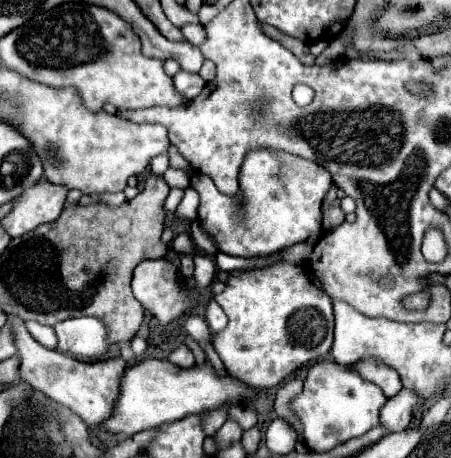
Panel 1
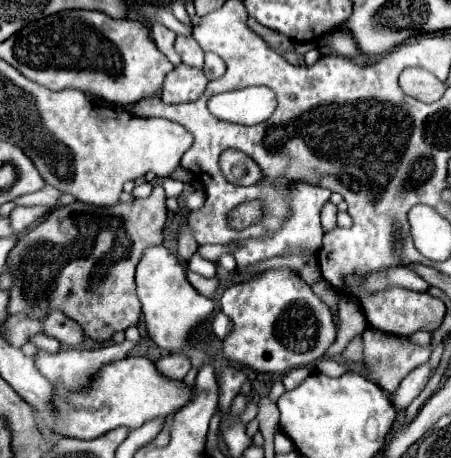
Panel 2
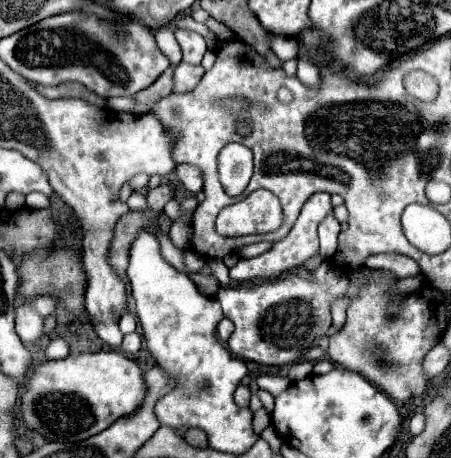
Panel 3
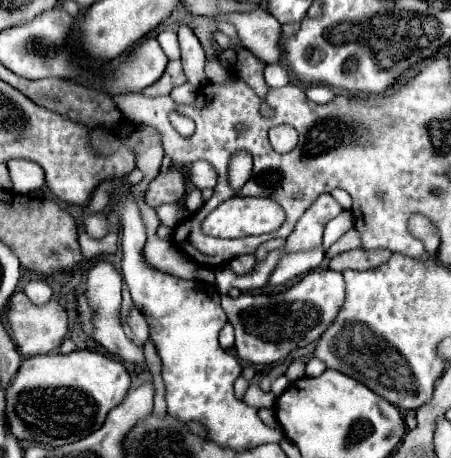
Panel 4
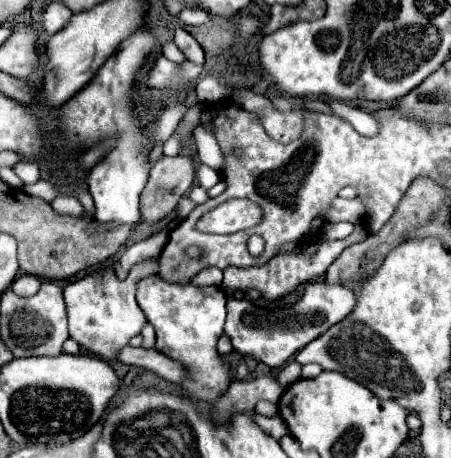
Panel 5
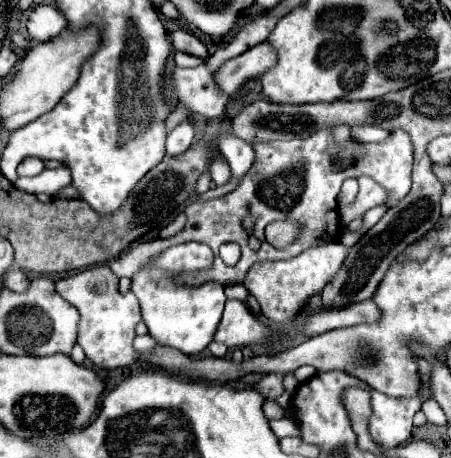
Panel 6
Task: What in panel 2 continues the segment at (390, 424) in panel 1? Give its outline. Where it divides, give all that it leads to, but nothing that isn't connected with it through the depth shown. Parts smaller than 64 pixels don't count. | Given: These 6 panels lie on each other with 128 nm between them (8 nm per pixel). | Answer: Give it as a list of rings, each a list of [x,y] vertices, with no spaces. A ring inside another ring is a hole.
[[[422,364],[420,368],[412,370],[412,372],[400,382],[398,390],[396,390],[394,396],[392,396],[392,406],[394,406],[396,412],[406,410],[406,408],[412,404],[412,400],[424,390],[424,386],[426,386],[426,382],[428,382],[428,374],[430,374],[428,364]]]

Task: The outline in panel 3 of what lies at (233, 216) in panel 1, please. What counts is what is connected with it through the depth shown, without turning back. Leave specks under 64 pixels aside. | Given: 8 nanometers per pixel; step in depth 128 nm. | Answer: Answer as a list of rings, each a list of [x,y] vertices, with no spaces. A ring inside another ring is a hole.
[[[242,144],[224,146],[218,156],[218,174],[228,195],[240,195],[252,178],[252,152]],[[316,192],[314,196],[310,196],[306,200],[306,204],[302,206],[302,212],[298,216],[298,220],[294,222],[292,230],[288,232],[286,238],[278,240],[272,244],[272,248],[260,256],[254,258],[240,258],[238,264],[234,268],[229,269],[230,278],[238,280],[238,282],[250,282],[254,278],[274,278],[278,274],[282,274],[284,270],[296,268],[302,262],[306,262],[308,258],[312,258],[314,254],[318,254],[318,238],[316,238],[316,228],[318,224],[324,220],[324,216],[332,210],[332,202],[330,202],[330,194],[326,192]]]

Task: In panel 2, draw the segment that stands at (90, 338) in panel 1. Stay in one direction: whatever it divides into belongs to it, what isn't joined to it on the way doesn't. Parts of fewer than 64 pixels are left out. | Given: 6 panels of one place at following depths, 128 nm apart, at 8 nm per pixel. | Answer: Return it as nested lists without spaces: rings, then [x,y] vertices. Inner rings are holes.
[[[50,312],[44,320],[44,332],[66,346],[80,346],[86,338],[84,328],[76,324],[72,318],[64,316],[62,312]]]

